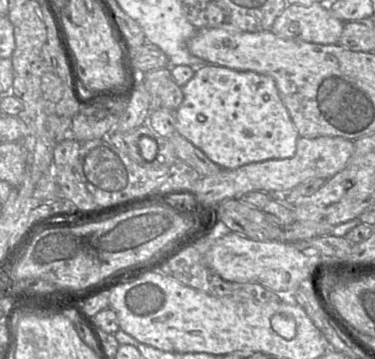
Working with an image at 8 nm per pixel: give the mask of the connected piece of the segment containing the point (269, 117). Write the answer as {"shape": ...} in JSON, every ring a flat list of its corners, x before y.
{"shape":[[206,64,181,89,183,100,174,112,175,131,221,169,295,154,300,136,272,77]]}

